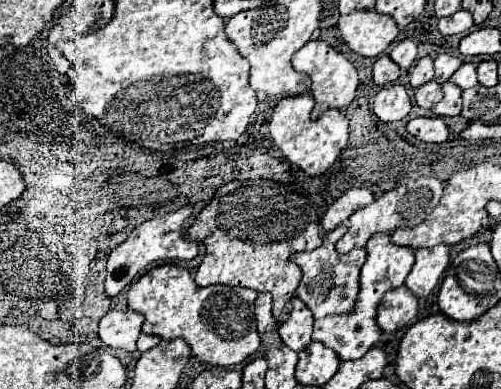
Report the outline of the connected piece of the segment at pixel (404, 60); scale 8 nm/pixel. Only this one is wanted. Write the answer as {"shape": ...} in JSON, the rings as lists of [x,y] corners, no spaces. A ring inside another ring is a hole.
{"shape":[[[403,38],[401,42],[397,42],[397,44],[393,46],[393,50],[389,52],[389,56],[391,56],[393,62],[399,64],[399,68],[407,70],[407,68],[411,68],[411,66],[415,64],[415,60],[417,60],[417,44],[415,44],[411,38]]]}

